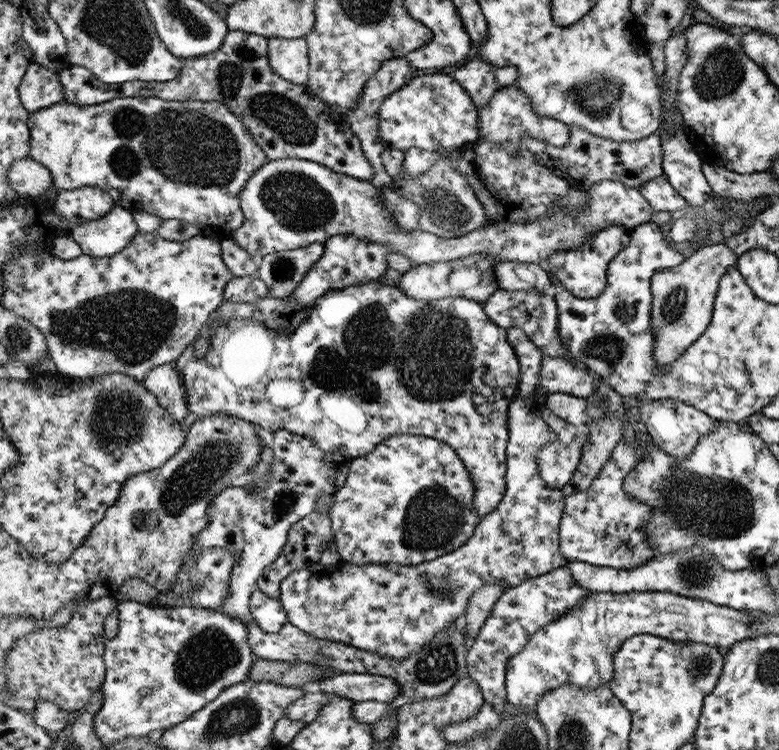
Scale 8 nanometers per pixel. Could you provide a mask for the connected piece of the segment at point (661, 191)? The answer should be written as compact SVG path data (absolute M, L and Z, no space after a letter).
M656 177L637 188L655 212L680 210L686 199L665 179Z

